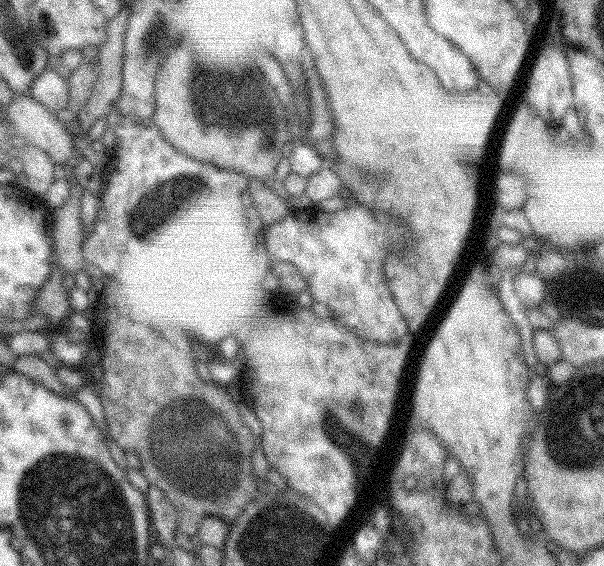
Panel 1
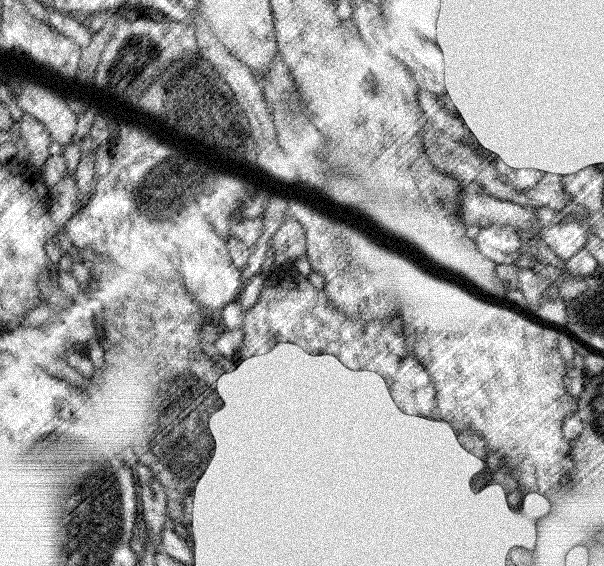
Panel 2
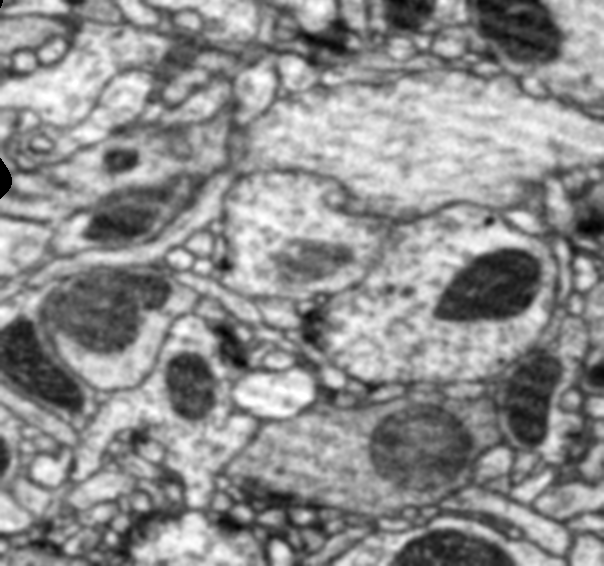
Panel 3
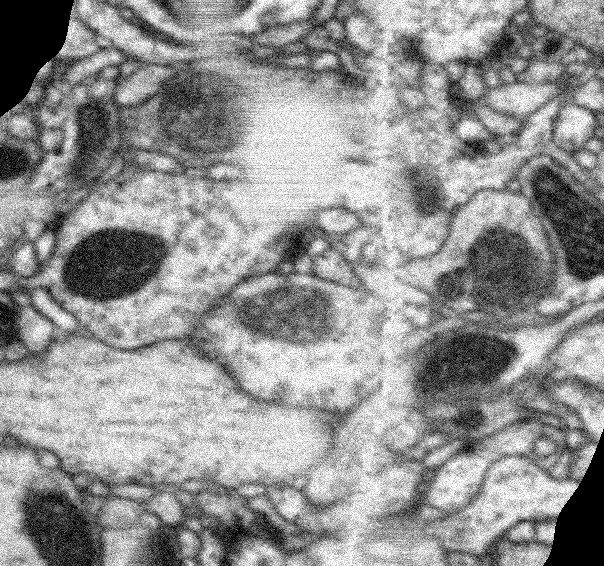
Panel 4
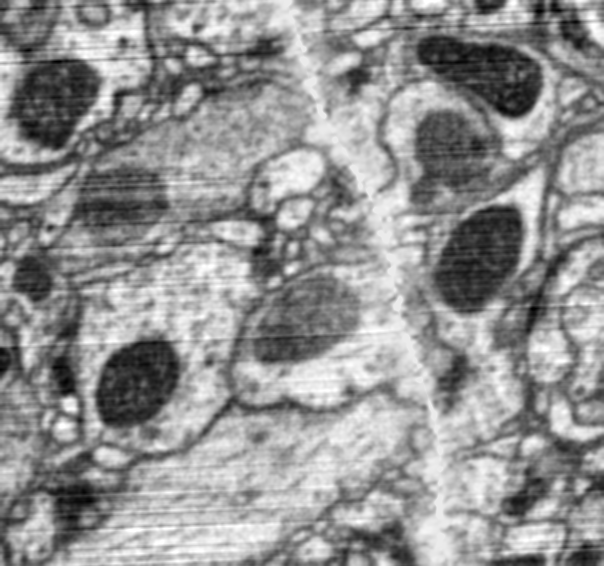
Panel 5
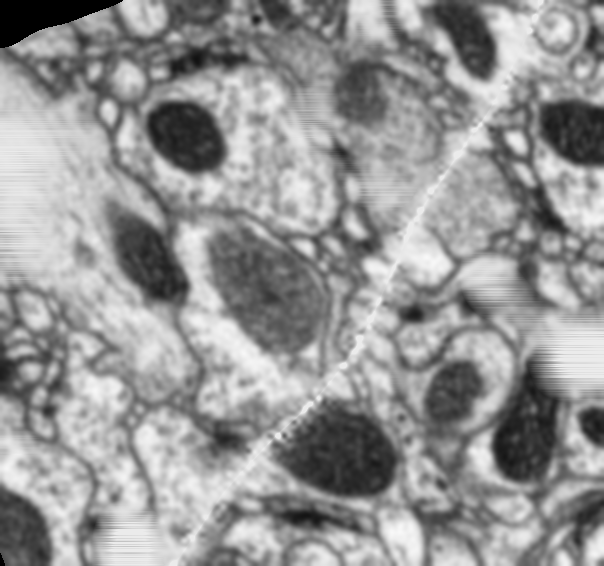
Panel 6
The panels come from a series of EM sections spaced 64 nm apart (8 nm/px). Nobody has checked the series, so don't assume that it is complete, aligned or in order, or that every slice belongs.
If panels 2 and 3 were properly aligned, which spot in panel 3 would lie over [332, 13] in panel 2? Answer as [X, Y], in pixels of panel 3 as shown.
[39, 163]

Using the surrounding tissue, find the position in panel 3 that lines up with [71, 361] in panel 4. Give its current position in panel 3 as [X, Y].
[521, 184]

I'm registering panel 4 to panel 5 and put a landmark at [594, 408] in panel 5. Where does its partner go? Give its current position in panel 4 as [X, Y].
[461, 558]

